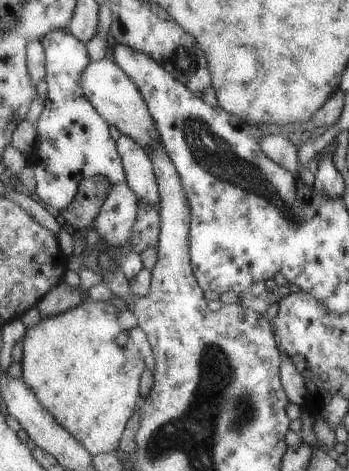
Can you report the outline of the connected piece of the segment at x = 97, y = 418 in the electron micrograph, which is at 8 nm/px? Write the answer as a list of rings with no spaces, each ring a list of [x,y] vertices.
[[[87,299],[69,311],[44,317],[36,326],[27,329],[23,336],[23,357],[20,361],[23,379],[58,422],[93,455],[119,450],[119,441],[135,413],[137,397],[141,395],[139,385],[145,371],[145,357],[139,350],[119,345],[119,331],[121,325],[117,307],[111,302]]]

